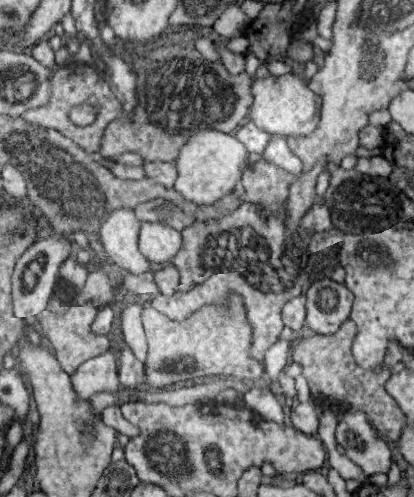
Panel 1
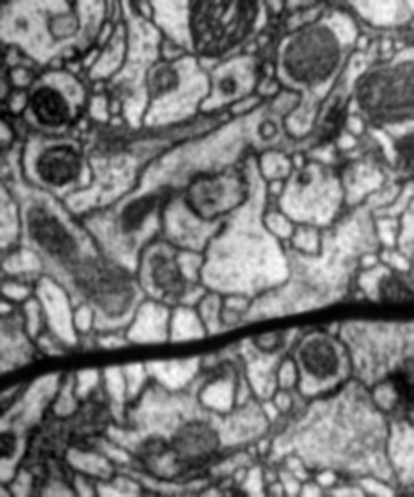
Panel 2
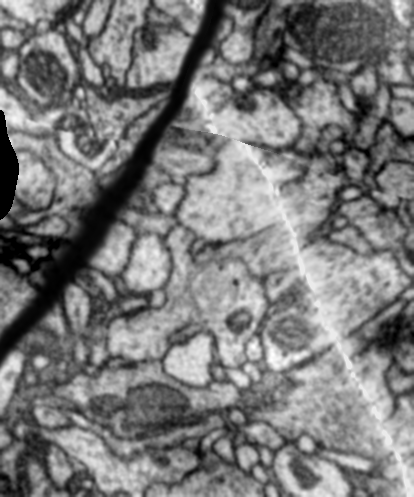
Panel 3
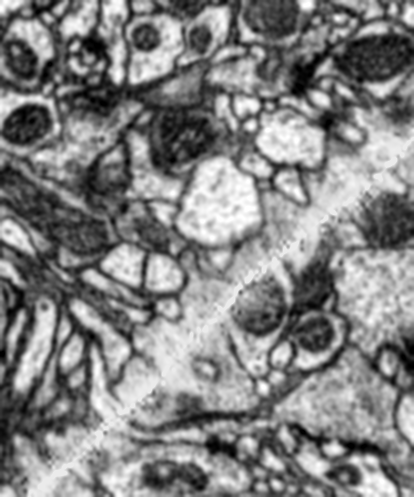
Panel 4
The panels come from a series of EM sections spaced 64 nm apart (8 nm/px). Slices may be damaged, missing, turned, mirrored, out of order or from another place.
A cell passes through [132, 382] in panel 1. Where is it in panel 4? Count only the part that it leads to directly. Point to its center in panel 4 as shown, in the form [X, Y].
[101, 401]

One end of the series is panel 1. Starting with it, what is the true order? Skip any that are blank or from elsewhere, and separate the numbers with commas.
1, 4, 2, 3

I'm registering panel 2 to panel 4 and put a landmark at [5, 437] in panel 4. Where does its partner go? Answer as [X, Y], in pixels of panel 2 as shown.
[25, 434]

